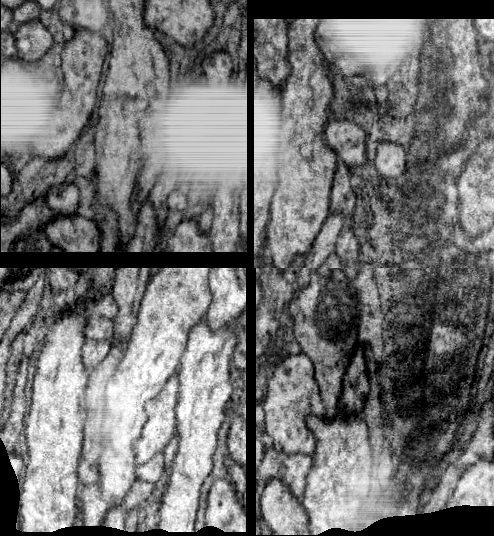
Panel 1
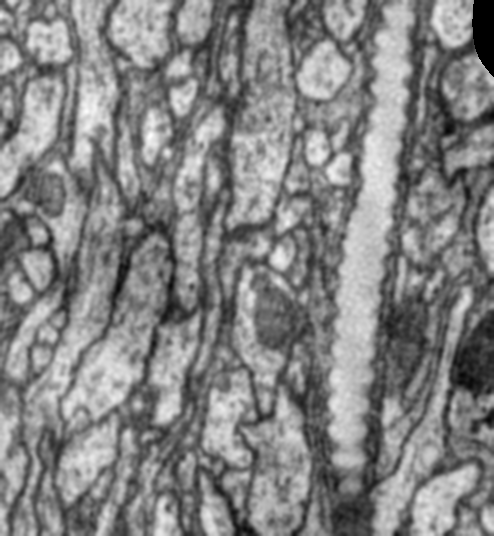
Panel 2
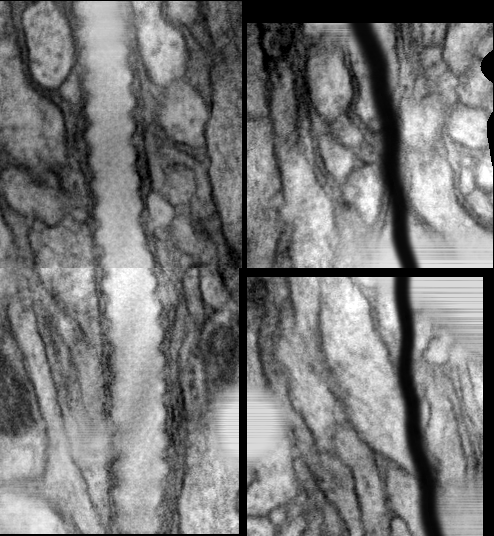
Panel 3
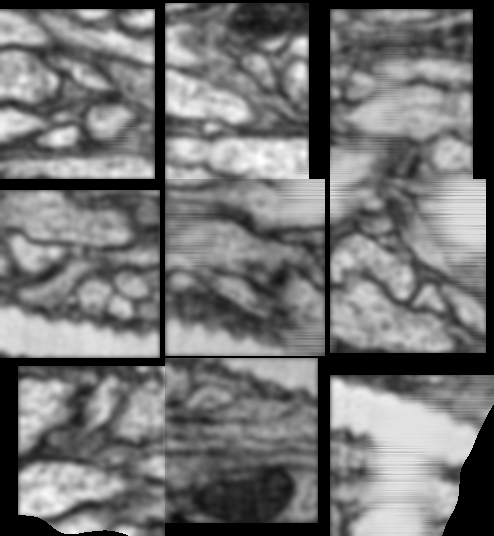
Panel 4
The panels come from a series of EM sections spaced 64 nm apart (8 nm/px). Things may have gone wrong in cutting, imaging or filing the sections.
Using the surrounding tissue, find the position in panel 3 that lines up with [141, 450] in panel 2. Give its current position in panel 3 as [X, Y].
[362, 498]

